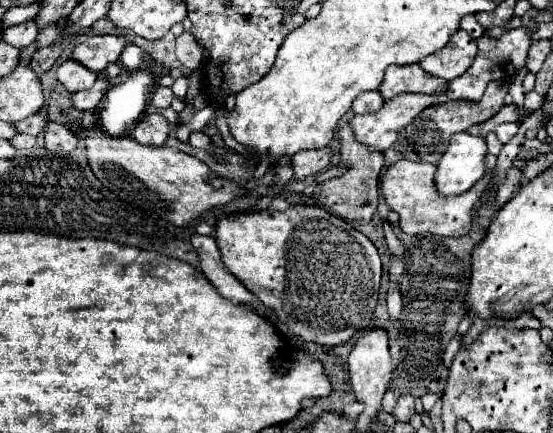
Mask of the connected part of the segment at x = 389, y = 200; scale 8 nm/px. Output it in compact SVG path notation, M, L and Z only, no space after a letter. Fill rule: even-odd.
M408 158L398 160L396 164L388 166L386 172L378 180L380 194L384 196L386 204L400 214L398 226L406 234L436 234L436 236L464 236L472 226L472 208L480 200L482 192L486 190L488 180L482 178L472 186L472 190L460 196L440 196L436 186L432 184L432 164L428 162L412 162Z

